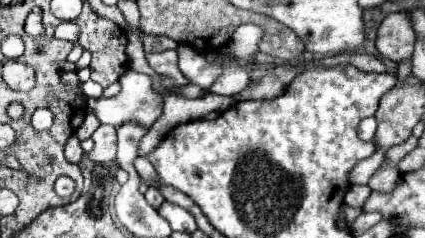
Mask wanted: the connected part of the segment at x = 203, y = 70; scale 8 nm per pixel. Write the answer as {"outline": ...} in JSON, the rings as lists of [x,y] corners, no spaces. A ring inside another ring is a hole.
{"outline":[[[181,44],[177,48],[179,52],[179,70],[181,74],[191,82],[201,86],[203,90],[209,90],[209,86],[215,82],[215,78],[223,72],[223,64],[211,64],[205,60],[203,54],[199,54],[195,48],[189,48]]]}

